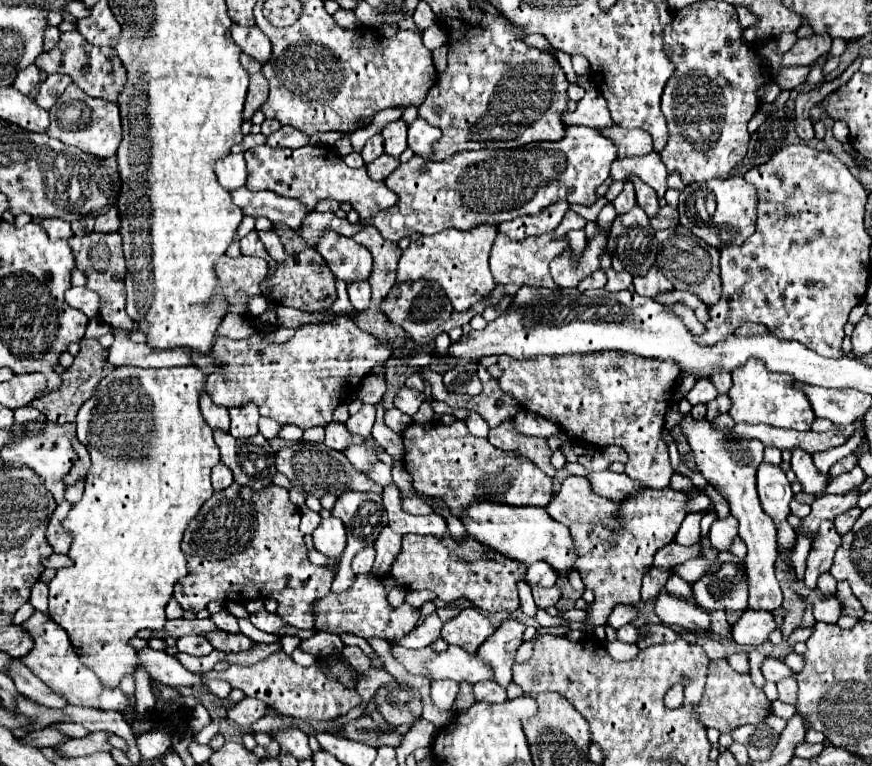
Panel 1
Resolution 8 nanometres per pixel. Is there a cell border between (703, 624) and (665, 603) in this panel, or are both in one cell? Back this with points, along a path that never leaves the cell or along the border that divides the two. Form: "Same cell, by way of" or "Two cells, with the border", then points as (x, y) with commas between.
Same cell, by way of (701, 622)

